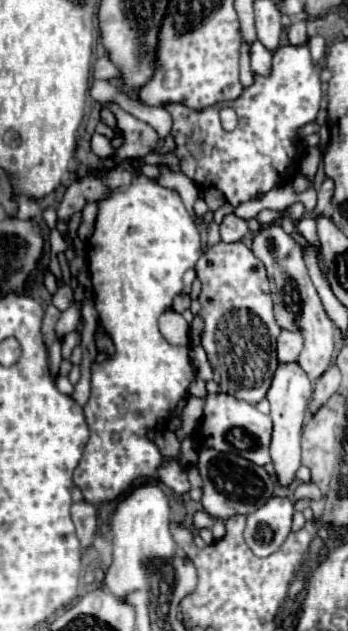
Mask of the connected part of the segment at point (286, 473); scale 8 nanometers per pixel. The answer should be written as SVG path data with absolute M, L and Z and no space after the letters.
M280 364L274 378L272 386L266 394L270 402L270 416L274 422L274 432L272 432L272 444L270 444L270 458L278 476L278 484L288 488L294 478L298 468L302 466L300 460L300 438L302 438L302 426L304 426L304 416L306 416L306 406L312 396L312 384L304 370L298 364Z

